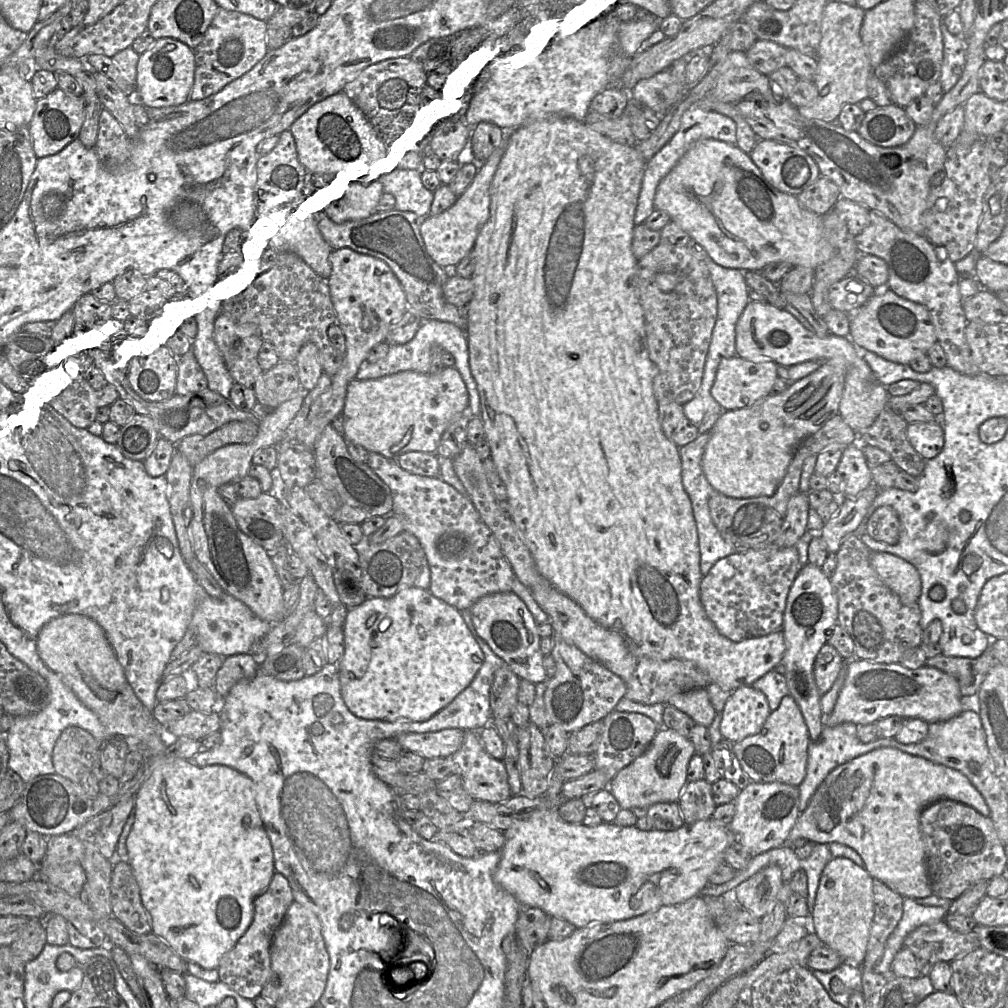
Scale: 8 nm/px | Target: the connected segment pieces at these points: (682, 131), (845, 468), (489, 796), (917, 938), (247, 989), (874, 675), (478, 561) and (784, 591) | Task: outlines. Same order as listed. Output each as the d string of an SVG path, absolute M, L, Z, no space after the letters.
M690 107L681 116L678 130L651 158L645 160L645 168L639 189L634 213L634 224L643 224L654 210L653 200L660 180L669 173L687 150L700 139L715 139L729 144L736 142L736 126L734 121L720 113L700 107Z
M859 443L845 447L836 471L842 479L844 497L856 497L873 484L870 465Z
M464 731L461 747L452 755L446 757L450 762L452 774L458 775L464 789L474 798L483 802L500 803L508 800L511 794L508 774L502 760L490 756L480 740L479 732Z
M941 920L917 927L905 937L903 947L914 954L921 976L927 976L937 962L951 963L978 949L980 942L974 931L959 933Z
M275 871L268 887L254 900L254 914L250 925L235 945L220 959L217 967L219 981L234 989L240 996L253 1000L267 981L272 981L270 963L270 945L275 930L281 924L284 915L293 902L288 880Z
M858 658L847 661L844 685L832 713L824 718L824 725L829 727L844 722L873 724L890 716L917 718L930 724L950 720L969 707L958 680L937 668L909 669L899 663L876 663Z
M369 452L367 465L389 487L393 498L392 514L402 520L404 531L413 534L423 547L430 568L428 590L433 596L461 611L470 610L483 596L512 591L514 571L468 496L460 494L440 477L412 474L402 469L395 459L376 452Z
M795 546L738 552L715 563L700 584L700 601L707 617L726 638L739 642L747 638L766 636L782 629L789 591L803 566Z

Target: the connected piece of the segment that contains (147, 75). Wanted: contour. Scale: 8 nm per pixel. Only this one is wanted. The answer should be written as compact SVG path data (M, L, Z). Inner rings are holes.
M174 38L156 39L154 44L140 55L137 66L136 88L139 101L145 107L176 107L190 100L195 80L195 51Z

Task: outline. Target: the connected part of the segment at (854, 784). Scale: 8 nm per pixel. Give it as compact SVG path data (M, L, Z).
M897 748L875 749L839 765L826 776L807 807L800 812L785 845L792 847L800 838L818 844L837 842L846 845L861 856L866 870L874 879L884 882L903 897L926 898L933 895L933 890L926 868L920 815L927 806L941 799L968 805L990 818L990 809L985 799L961 772Z

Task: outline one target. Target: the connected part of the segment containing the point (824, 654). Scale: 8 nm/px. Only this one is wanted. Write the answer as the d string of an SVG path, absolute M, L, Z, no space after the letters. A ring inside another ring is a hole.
M826 643L819 650L814 663L813 674L821 696L831 689L843 664L844 659L833 646Z

